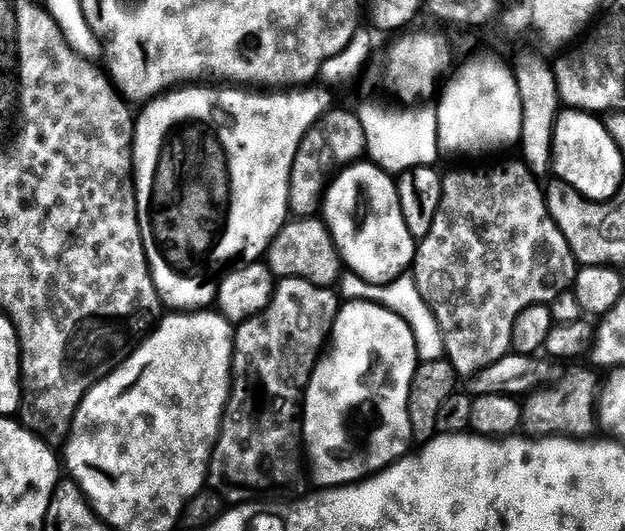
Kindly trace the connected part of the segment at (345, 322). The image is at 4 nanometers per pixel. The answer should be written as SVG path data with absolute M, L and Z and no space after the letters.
M359 299L349 300L341 304L340 313L332 325L332 335L330 344L326 352L317 360L316 370L312 373L312 378L308 380L308 387L304 391L302 398L302 445L306 450L306 461L310 466L310 481L316 484L321 490L334 489L341 485L354 485L357 481L362 481L374 473L380 473L389 465L400 460L409 452L410 430L408 427L408 396L412 380L416 374L418 364L418 354L416 352L417 334L412 334L413 326L409 322L403 321L399 315L393 313L391 309L386 309L382 305L377 305L375 301L361 301Z

